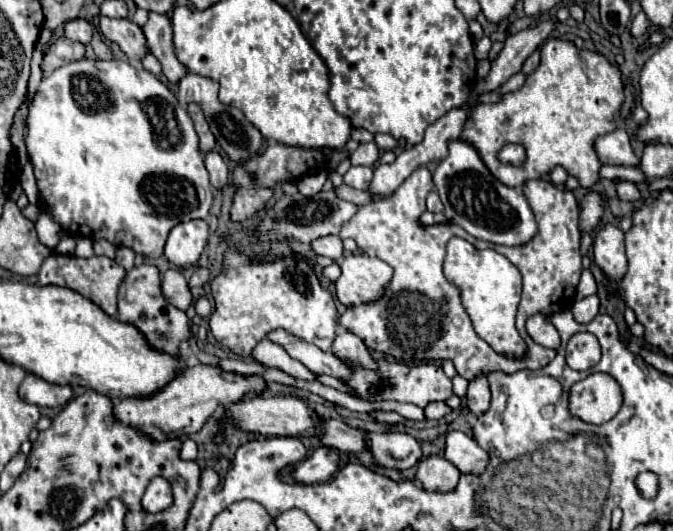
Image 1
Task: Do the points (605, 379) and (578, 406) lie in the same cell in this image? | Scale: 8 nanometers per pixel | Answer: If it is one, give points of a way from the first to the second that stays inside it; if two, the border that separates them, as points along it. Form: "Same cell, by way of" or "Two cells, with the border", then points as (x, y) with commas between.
Same cell, by way of (601, 402)

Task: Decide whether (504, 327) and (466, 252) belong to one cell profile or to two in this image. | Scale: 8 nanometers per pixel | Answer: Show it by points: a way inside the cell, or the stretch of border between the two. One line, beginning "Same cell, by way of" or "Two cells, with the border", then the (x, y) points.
Same cell, by way of (483, 313)

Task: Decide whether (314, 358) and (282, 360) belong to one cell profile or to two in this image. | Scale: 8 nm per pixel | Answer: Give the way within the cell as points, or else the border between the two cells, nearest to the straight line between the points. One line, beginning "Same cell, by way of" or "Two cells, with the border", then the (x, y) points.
Two cells, with the border (268, 338), (274, 341), (274, 343), (279, 343), (288, 352), (288, 355), (291, 355), (294, 359), (299, 359), (310, 371), (317, 374)

